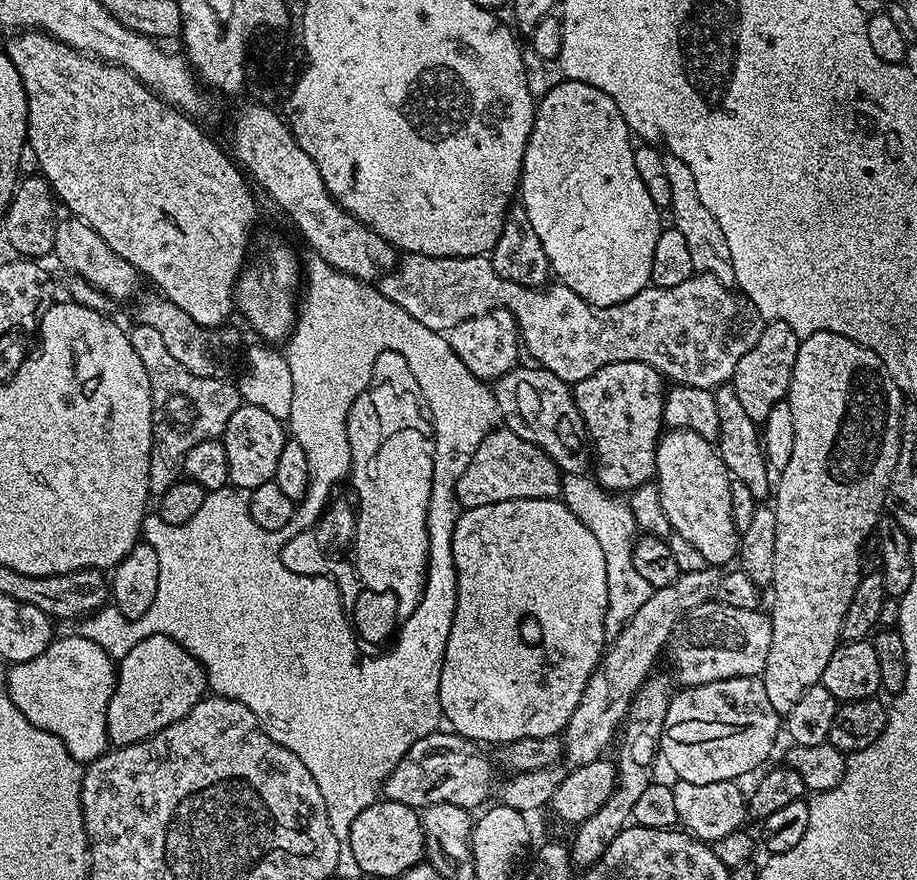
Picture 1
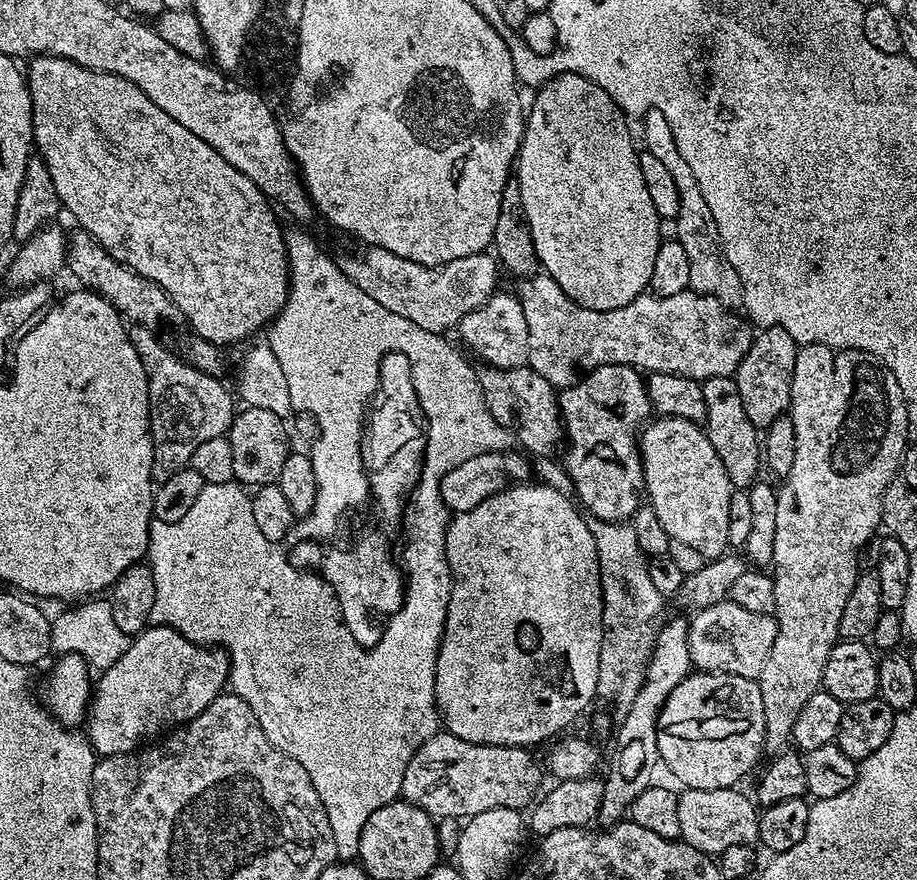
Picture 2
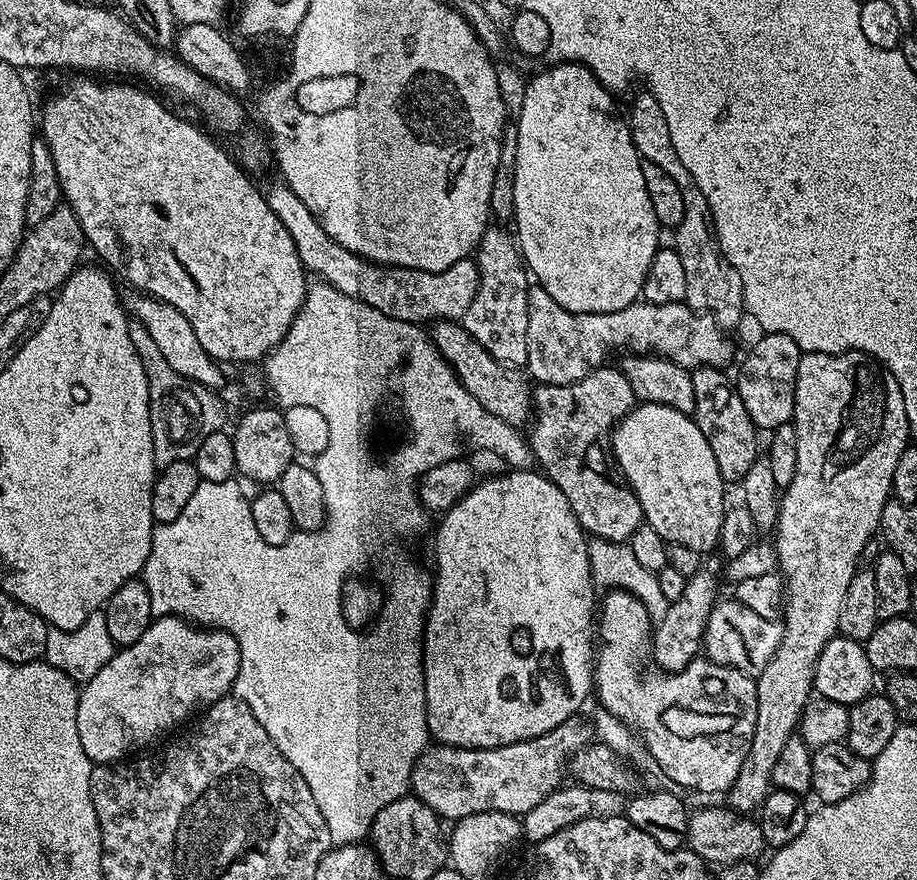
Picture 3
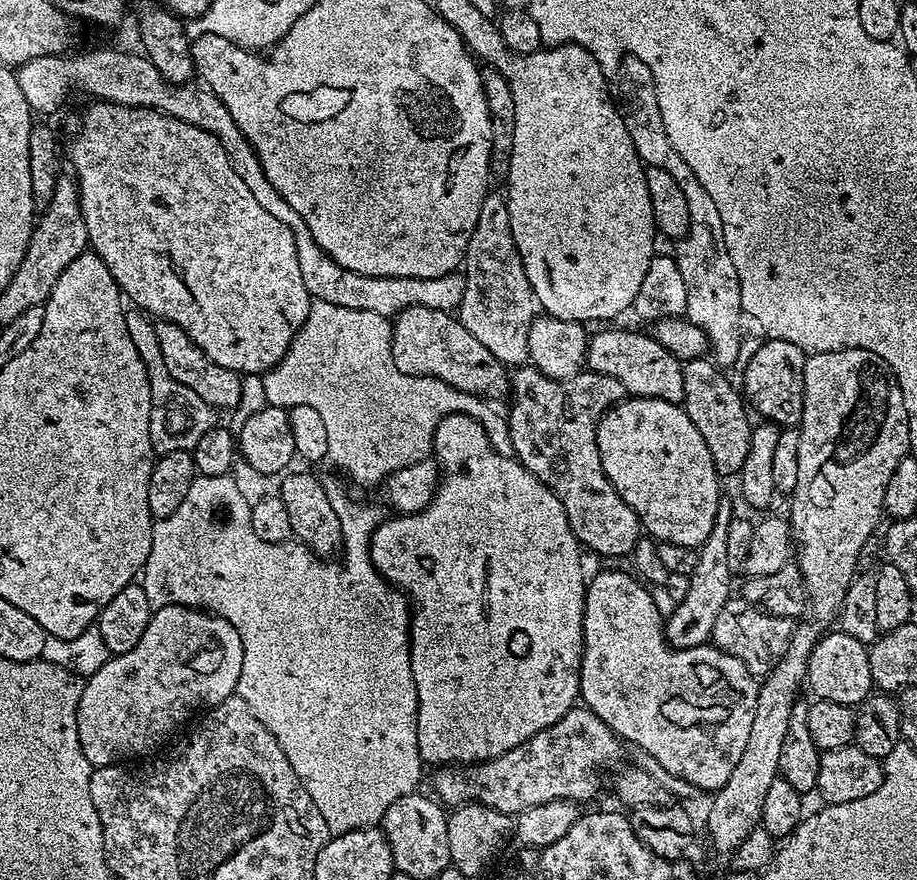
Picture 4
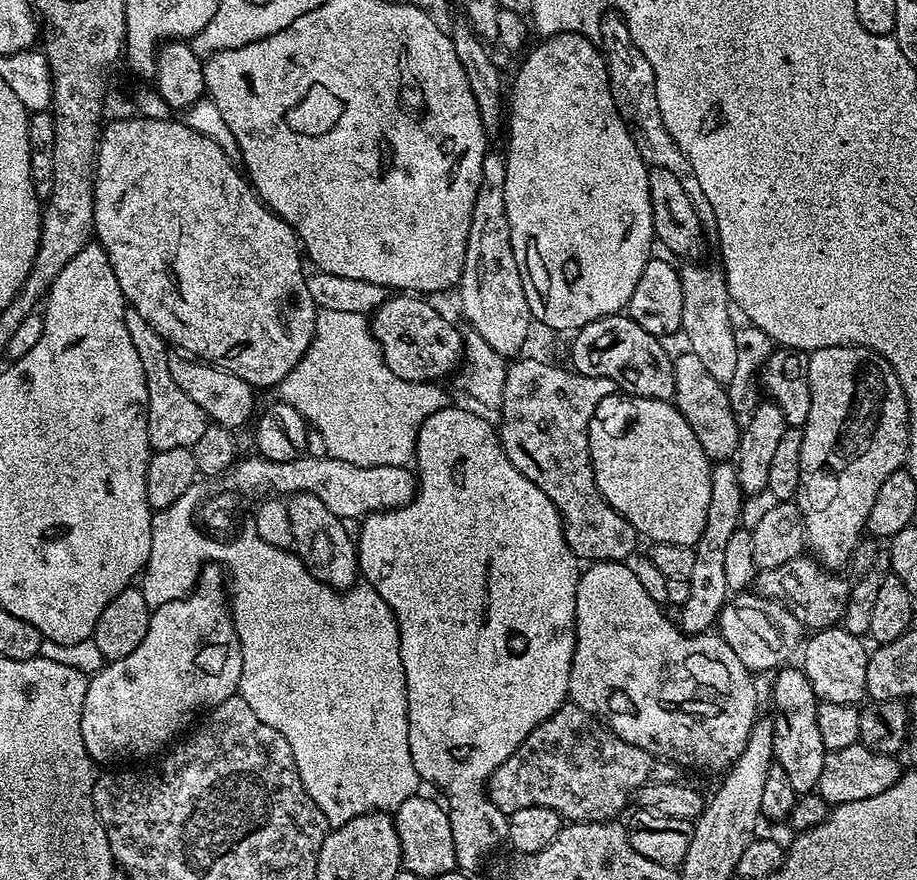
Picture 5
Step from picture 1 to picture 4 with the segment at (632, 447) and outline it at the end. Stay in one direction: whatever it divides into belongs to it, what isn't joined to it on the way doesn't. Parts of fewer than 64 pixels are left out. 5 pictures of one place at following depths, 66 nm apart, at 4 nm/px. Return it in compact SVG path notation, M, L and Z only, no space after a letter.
M520 366L510 376L510 401L512 405L506 411L512 456L528 468L538 482L542 482L562 502L570 530L576 535L576 541L585 549L597 552L600 556L627 557L636 543L642 538L642 529L638 514L626 506L626 502L614 490L610 478L600 468L600 455L596 441L596 427L604 413L614 404L625 399L626 393L618 378L610 378L601 372L581 370L577 376L565 380L555 380L531 366Z

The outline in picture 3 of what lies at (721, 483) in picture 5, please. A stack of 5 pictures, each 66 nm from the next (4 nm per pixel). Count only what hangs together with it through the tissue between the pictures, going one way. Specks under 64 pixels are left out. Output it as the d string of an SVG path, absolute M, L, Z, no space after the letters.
M701 568L688 577L682 597L669 603L664 618L655 625L650 640L650 654L652 652L657 663L655 665L661 671L668 674L681 672L689 662L697 659L702 650L706 622L718 602L717 594L717 578L707 568Z

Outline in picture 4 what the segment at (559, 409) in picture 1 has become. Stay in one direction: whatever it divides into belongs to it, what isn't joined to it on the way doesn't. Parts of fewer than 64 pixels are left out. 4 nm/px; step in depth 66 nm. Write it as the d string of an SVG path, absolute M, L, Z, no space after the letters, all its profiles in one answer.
M410 306L392 320L392 334L394 366L398 366L398 370L402 374L419 376L430 370L431 375L454 386L458 391L469 392L471 396L481 397L488 402L496 402L492 400L500 400L503 396L505 399L509 395L509 369L501 360L494 358L494 354L490 354L490 350L486 350L486 346L482 346L482 342L478 342L478 338L474 338L474 334L470 334L470 330L466 330L466 326L462 326L459 315L426 306Z

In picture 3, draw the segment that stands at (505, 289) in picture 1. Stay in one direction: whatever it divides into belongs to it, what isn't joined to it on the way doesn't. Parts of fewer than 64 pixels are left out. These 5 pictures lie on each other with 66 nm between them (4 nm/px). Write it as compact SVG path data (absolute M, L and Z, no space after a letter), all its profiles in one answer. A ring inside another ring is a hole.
M275 182L266 188L268 205L274 214L278 214L278 222L290 230L290 238L294 238L294 250L298 250L298 258L302 262L305 273L314 275L323 283L334 286L334 290L342 290L342 294L350 294L350 298L358 298L366 302L374 310L382 310L395 320L406 320L410 324L419 325L420 320L435 322L437 320L459 321L466 314L474 294L478 290L480 269L475 259L459 260L441 272L427 272L413 268L390 268L383 264L373 264L371 260L363 260L344 246L338 246L326 230L306 210L302 198L294 194L287 184ZM539 286L529 287L528 290L528 363L526 365L526 372L529 377L537 385L542 384L573 384L578 382L582 378L586 378L595 368L601 367L605 363L604 360L611 352L620 352L628 354L651 354L653 356L661 356L666 358L670 362L674 362L678 366L687 368L689 370L693 368L719 368L723 369L724 364L728 364L732 360L732 340L727 331L721 328L715 320L711 318L701 318L697 313L693 312L688 307L687 303L681 302L679 304L645 304L643 302L637 302L626 306L626 310L614 310L613 312L607 312L606 314L578 314L577 312L571 312L566 310L562 306L558 306L558 302L554 302L554 298L550 298L550 294L546 294L546 290Z

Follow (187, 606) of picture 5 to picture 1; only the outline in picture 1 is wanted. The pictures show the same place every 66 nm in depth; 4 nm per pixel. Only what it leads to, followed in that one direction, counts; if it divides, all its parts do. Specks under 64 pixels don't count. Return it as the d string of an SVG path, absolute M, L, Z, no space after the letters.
M162 634L148 636L142 642L138 642L118 662L116 670L116 685L110 698L110 706L106 710L106 730L109 741L113 745L123 746L125 744L137 744L178 722L178 718L186 718L190 710L199 700L204 699L209 691L208 676L204 667L194 658L182 645L174 642L174 638L166 638Z

